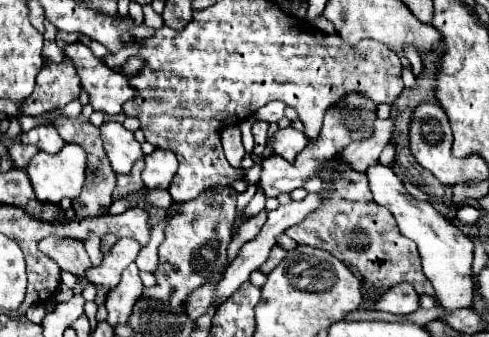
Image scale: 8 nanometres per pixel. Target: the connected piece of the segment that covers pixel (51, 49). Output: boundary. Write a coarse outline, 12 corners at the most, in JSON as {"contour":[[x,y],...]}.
{"contour":[[45,21],[43,59],[61,63],[65,57],[55,43],[53,25]]}

